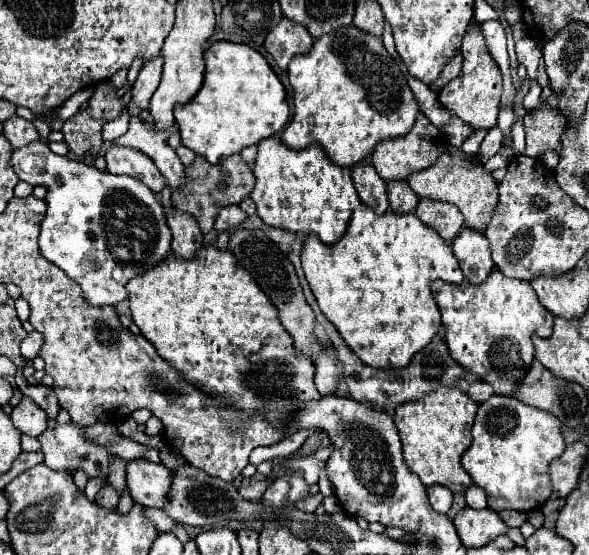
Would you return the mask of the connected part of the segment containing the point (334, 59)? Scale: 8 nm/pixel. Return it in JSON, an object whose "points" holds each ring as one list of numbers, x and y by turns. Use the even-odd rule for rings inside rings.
{"points":[[353,25,323,35,321,39,315,39,309,53,295,55,291,59,287,73,289,83,293,87,295,115,281,135,283,145,289,149,319,145,327,153,327,157,339,167,355,167,359,161,367,159,373,153,379,141,403,137,421,113,421,107,411,87,407,85,405,75,401,73,393,57,385,51,383,41,379,37,371,37,359,31]]}

